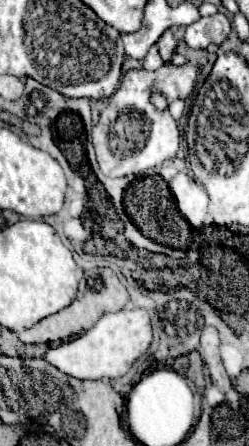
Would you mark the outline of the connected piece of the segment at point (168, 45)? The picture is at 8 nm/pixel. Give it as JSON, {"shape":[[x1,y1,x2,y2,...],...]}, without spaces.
{"shape":[[165,30,165,32,163,32,163,36,157,40,157,44,159,44,159,52,161,52,163,60,165,60,165,62,169,62,171,54,173,54,173,50,175,50,173,32,171,32,171,30]]}

